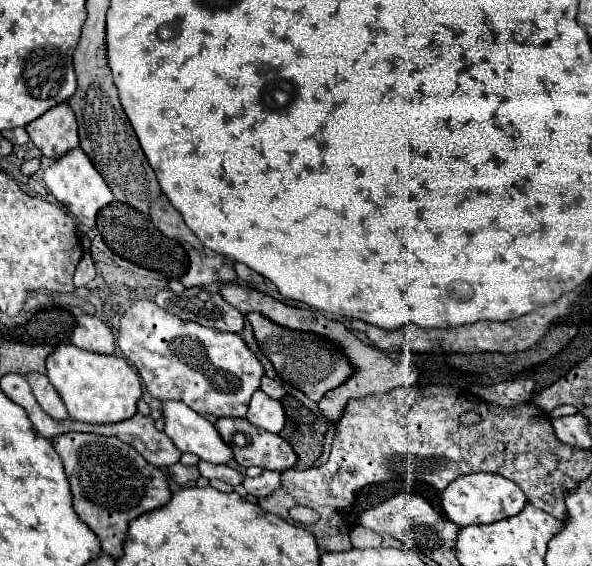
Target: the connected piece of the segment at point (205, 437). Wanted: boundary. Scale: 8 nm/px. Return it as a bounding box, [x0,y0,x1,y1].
[161,400,233,464]

